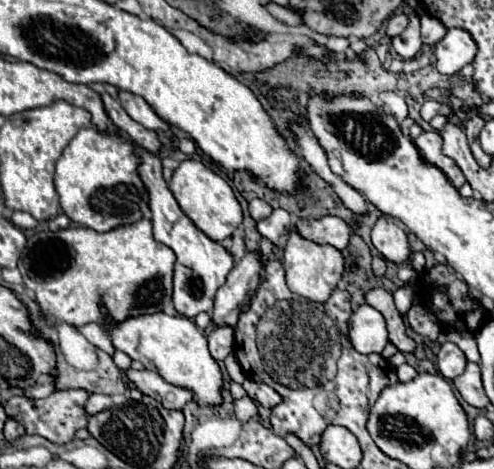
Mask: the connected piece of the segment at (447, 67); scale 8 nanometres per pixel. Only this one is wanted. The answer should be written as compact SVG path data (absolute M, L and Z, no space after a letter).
M464 29L446 31L444 39L434 45L434 67L444 75L458 73L476 55L476 43Z

